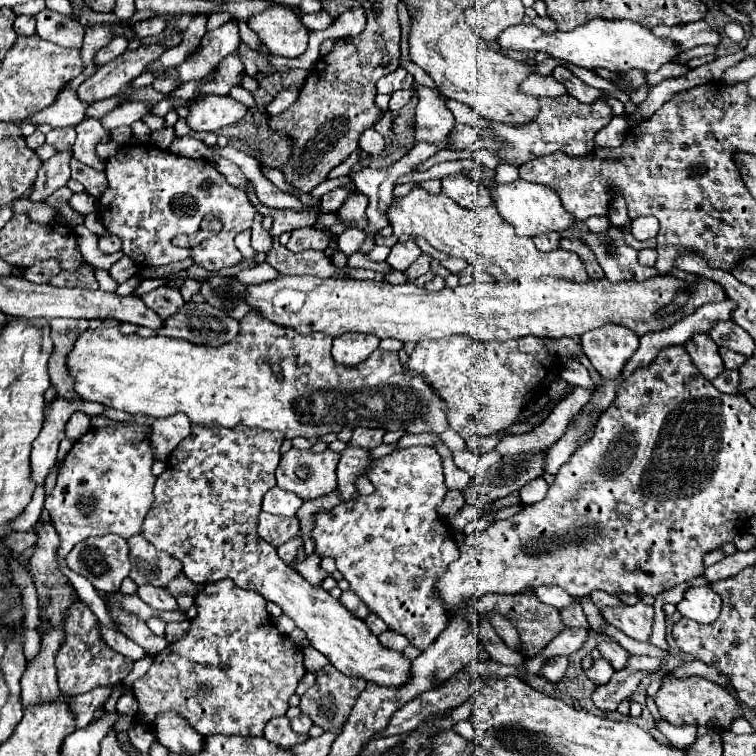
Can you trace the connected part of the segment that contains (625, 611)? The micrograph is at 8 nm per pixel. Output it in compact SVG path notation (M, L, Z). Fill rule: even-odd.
M638 601L632 607L628 607L628 605L602 607L600 613L606 619L606 623L614 625L622 633L626 633L628 637L632 637L636 641L650 639L650 629L652 629L652 621L654 621L654 607L652 605L644 605L642 601Z

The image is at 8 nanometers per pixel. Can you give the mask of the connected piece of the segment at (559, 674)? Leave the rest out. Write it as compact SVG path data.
M556 655L554 659L548 659L548 661L544 663L544 667L542 667L542 675L544 675L548 681L558 683L558 681L564 677L566 667L568 667L568 659Z

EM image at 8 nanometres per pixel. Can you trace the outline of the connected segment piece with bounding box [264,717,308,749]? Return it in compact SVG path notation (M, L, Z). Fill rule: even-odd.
M274 717L274 719L270 719L266 729L264 729L264 737L270 743L274 743L278 747L284 747L284 749L290 749L290 747L294 747L298 743L304 743L308 739L306 735L298 735L298 733L292 731L288 717Z

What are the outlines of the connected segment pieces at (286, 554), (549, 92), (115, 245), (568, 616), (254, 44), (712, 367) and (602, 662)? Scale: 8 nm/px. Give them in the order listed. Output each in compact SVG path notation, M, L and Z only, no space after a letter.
M294 537L294 539L290 539L290 541L286 541L284 545L278 547L278 555L280 555L286 563L290 563L290 561L294 561L298 547L302 547L302 545L304 545L302 539L300 539L300 537Z
M530 73L520 89L534 97L560 97L568 93L566 87L558 83L552 75L540 75L540 73Z
M108 231L100 235L98 245L100 245L100 249L102 249L104 253L116 253L116 251L120 251L120 249L122 249L122 241L120 241L116 235L108 233Z
M576 597L575 603L568 609L560 611L566 627L588 627L588 621L581 607L581 598Z
M236 18L236 23L238 23L239 34L242 42L247 44L250 48L252 48L259 54L261 41L256 33L254 33L254 31L250 29L246 21Z
M708 333L692 335L690 343L686 343L684 347L686 347L690 359L694 361L694 365L700 369L700 373L706 379L714 379L714 377L718 377L718 373L724 371L724 363L718 355L718 347L710 339Z
M600 657L600 659L596 659L596 661L592 663L592 667L586 671L586 677L588 677L590 681L594 681L596 685L604 685L606 681L610 681L612 673L614 673L612 665L610 665L606 659Z

